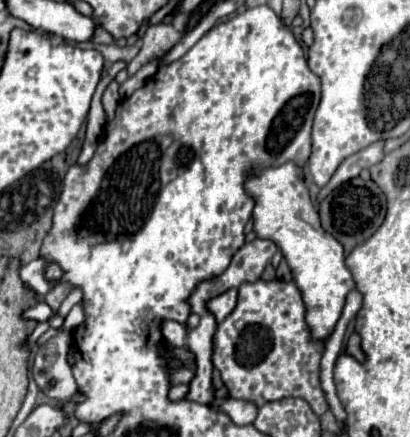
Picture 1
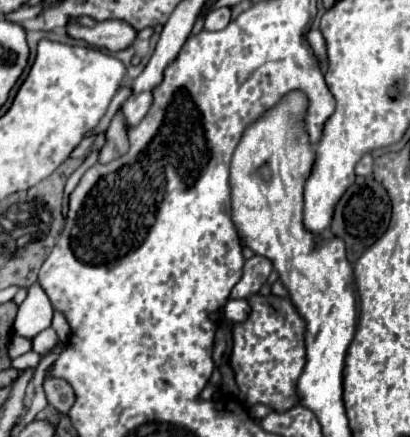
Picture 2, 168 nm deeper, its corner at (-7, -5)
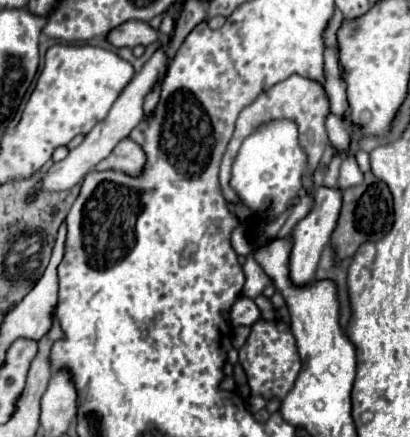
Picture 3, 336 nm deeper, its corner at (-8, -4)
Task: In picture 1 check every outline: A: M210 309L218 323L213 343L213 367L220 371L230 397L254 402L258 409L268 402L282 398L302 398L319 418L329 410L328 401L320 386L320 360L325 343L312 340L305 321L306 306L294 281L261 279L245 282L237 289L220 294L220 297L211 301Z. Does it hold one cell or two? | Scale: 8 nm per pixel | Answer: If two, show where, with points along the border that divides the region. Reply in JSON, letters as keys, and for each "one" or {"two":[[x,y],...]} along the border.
{"A":{"two":[[237,288],[236,303],[232,311],[218,323]]}}

